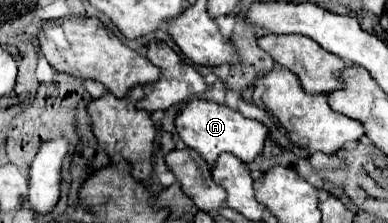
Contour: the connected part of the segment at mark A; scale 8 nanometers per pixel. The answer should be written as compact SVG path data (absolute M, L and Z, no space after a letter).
M203 99L189 101L181 109L179 117L175 119L175 127L177 127L177 133L183 139L183 143L187 147L195 149L209 165L215 165L217 157L225 151L233 153L243 163L251 163L263 151L263 145L269 135L269 129L263 123L247 119L239 111L233 111L225 105L217 105L217 103L203 101Z

